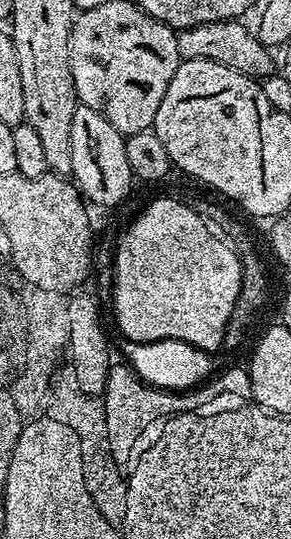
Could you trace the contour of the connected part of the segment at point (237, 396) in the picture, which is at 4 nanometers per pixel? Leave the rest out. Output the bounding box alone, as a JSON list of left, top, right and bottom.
[104,364,252,467]

